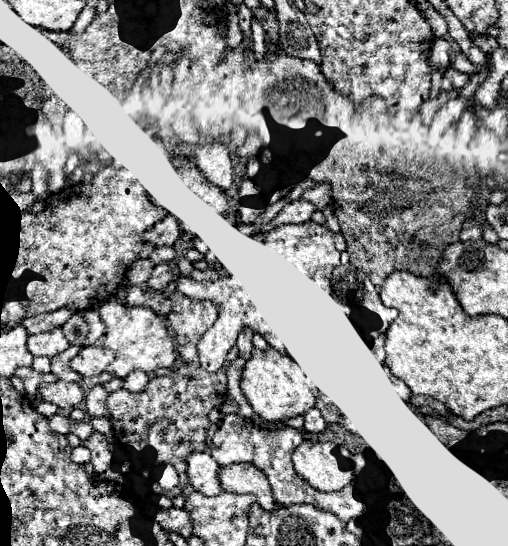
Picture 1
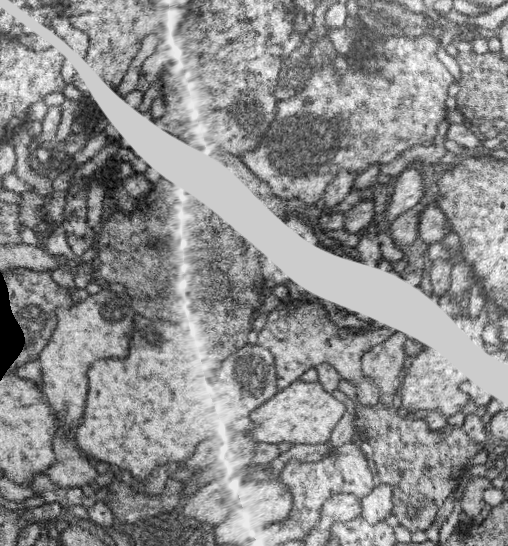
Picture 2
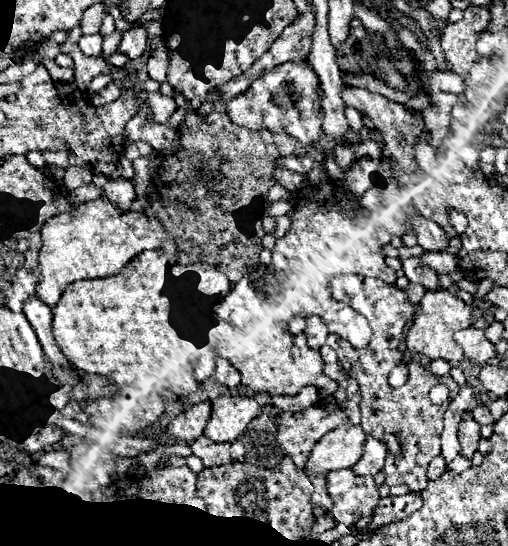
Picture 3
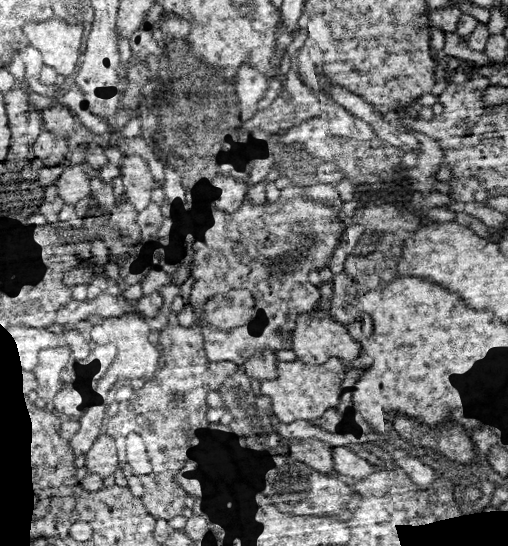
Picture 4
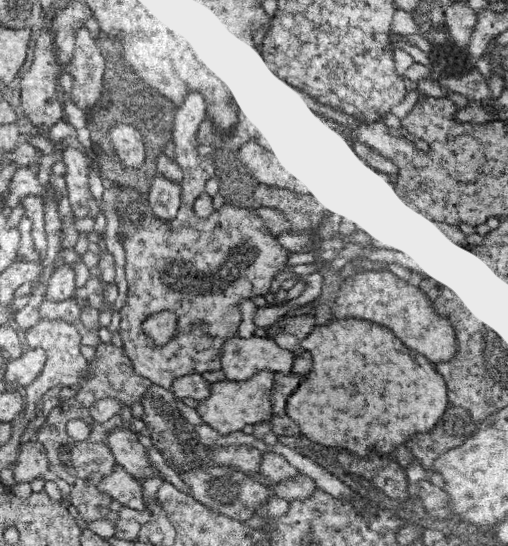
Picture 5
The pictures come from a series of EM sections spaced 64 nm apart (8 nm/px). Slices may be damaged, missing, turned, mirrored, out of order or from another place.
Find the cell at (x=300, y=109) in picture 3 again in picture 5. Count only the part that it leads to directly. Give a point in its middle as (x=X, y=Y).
(x=465, y=178)

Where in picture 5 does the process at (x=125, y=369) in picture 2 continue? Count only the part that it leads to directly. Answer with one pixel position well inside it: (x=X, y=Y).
(x=370, y=388)

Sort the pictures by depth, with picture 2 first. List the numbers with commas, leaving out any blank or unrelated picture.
2, 1, 3, 4, 5

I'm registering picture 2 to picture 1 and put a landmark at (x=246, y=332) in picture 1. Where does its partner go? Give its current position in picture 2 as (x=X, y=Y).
(x=325, y=372)

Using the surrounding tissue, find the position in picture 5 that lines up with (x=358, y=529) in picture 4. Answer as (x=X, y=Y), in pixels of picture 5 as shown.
(x=291, y=534)

